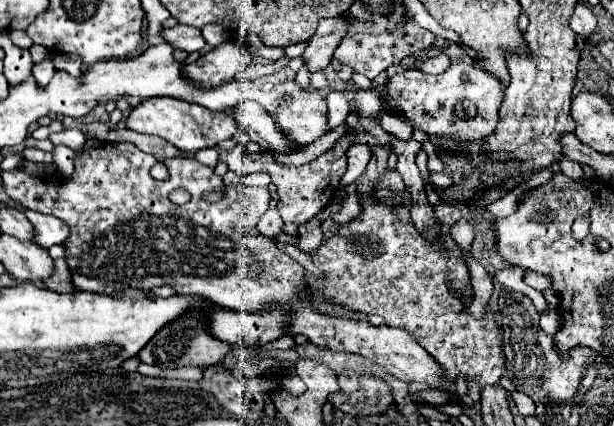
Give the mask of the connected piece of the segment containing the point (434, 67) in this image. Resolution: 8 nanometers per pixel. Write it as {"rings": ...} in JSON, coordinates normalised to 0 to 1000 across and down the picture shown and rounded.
{"rings":[[[715,124],[712,134],[702,134],[702,138],[692,138],[686,153],[682,153],[682,162],[689,167],[689,171],[702,171],[702,176],[715,176],[715,171],[721,171],[728,157],[735,153],[735,143],[731,143],[731,134],[728,129],[721,129],[721,124]]]}

